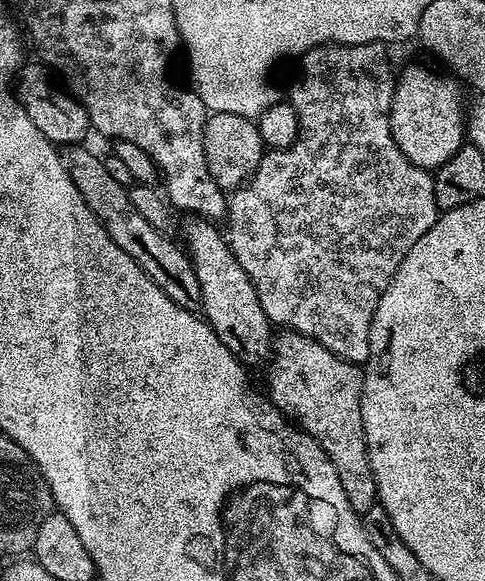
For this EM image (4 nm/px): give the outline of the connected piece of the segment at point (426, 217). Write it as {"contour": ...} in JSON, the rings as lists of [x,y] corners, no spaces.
{"contour":[[[335,43],[324,47],[314,47],[303,55],[297,56],[298,68],[290,79],[290,95],[288,102],[292,109],[296,109],[298,118],[298,136],[292,145],[270,149],[265,152],[260,165],[251,173],[250,178],[240,187],[235,187],[229,196],[226,205],[226,217],[224,220],[226,242],[229,243],[236,261],[240,261],[240,269],[248,273],[252,285],[258,291],[260,305],[264,313],[270,319],[271,324],[279,328],[298,331],[301,335],[312,337],[324,345],[332,353],[340,358],[348,360],[355,365],[365,364],[370,356],[370,330],[372,329],[372,317],[376,313],[376,305],[384,293],[384,289],[392,281],[396,269],[400,269],[400,261],[432,229],[432,225],[438,220],[440,209],[436,205],[436,193],[434,192],[434,176],[425,167],[412,165],[404,153],[400,153],[400,145],[392,137],[390,128],[390,106],[394,96],[396,71],[390,68],[390,55],[387,44],[361,43],[360,45],[348,45],[347,43]]]}

